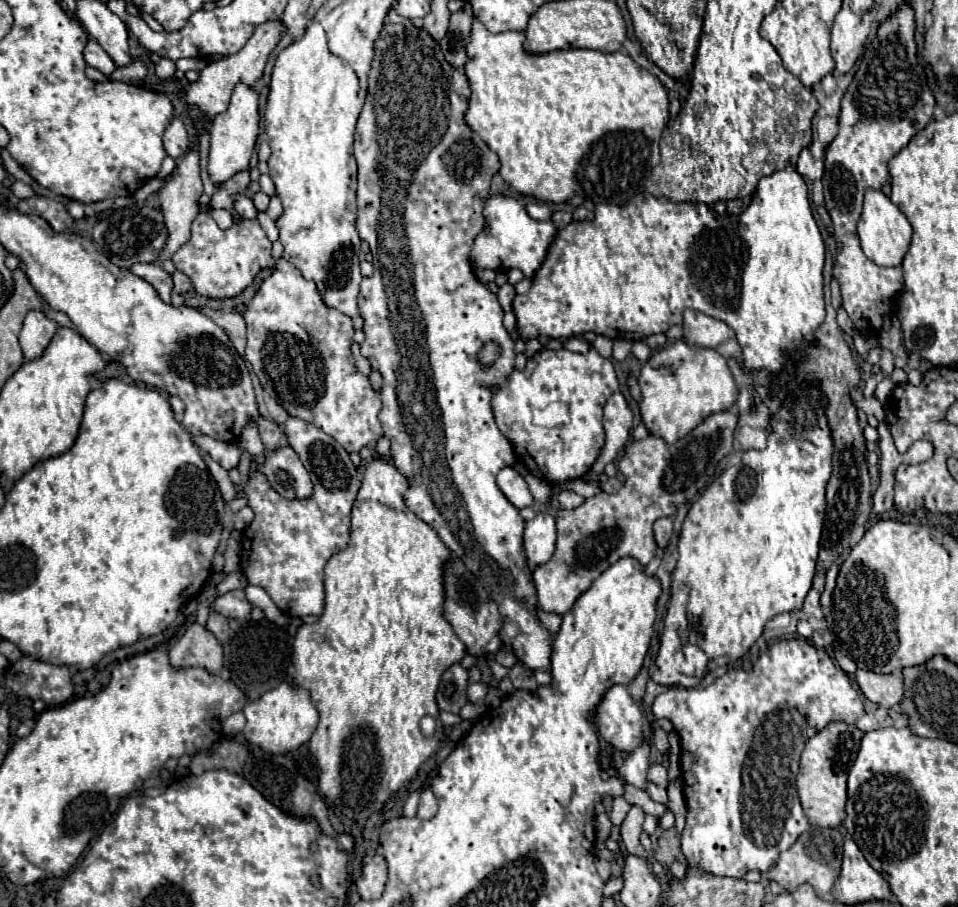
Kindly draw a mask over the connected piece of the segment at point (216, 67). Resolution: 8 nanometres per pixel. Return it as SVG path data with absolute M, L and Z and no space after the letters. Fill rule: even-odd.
M267 20L263 24L259 24L251 38L247 40L247 44L233 56L225 56L225 58L219 58L211 64L207 64L203 70L201 70L201 78L197 82L193 82L189 88L187 88L187 104L195 104L199 110L205 112L205 116L211 120L215 118L217 114L225 112L225 108L229 106L229 98L231 98L231 92L235 88L237 82L245 82L249 86L253 86L261 74L263 74L263 68L269 60L269 54L273 52L273 48L277 46L277 42L281 40L281 36L285 34L285 26L281 20Z

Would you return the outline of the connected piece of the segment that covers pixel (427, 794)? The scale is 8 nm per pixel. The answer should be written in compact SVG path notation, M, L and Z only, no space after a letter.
M425 788L425 790L421 792L417 816L427 820L427 818L433 818L435 814L437 814L437 798L435 798L435 794L431 792L431 788Z

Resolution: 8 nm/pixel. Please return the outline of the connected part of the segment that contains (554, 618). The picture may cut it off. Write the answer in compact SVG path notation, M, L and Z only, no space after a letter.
M537 608L537 618L539 618L539 622L547 628L547 632L549 632L551 636L555 636L555 634L559 632L561 616L557 616L557 614L549 614L549 612L543 612L541 608Z

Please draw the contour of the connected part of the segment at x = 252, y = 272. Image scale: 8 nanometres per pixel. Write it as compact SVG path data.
M199 212L193 220L191 242L187 242L171 260L175 268L193 282L193 290L205 298L233 298L241 294L255 276L273 262L271 242L257 220L239 216L231 228L221 230L207 212Z

